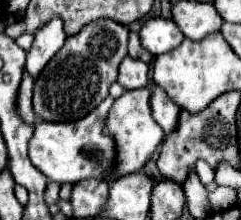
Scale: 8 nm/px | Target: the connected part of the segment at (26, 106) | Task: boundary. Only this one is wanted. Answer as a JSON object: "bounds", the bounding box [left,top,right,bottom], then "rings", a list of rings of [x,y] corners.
{"bounds":[18,73,36,123],"rings":[[[24,73],[24,79],[22,79],[22,85],[20,85],[20,93],[18,93],[18,113],[24,121],[28,123],[34,123],[36,117],[32,113],[32,77],[28,73]]]}

